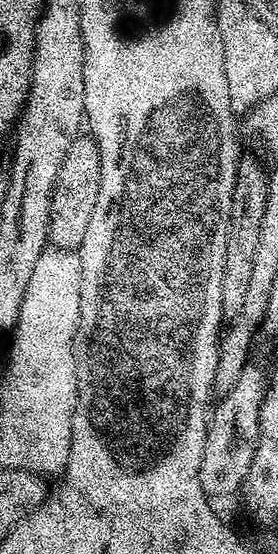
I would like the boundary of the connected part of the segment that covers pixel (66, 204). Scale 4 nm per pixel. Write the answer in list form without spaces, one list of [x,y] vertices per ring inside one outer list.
[[[80,133],[69,145],[65,161],[59,170],[59,179],[55,183],[55,196],[51,198],[51,233],[50,242],[59,249],[78,249],[83,243],[85,229],[89,229],[89,217],[93,217],[93,207],[97,205],[97,193],[101,185],[101,153],[99,144],[90,134]]]

